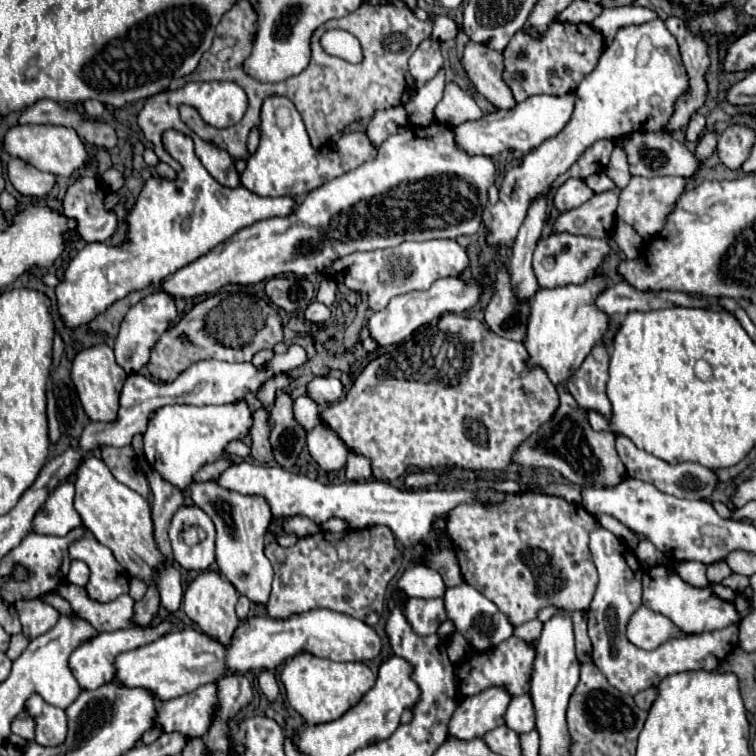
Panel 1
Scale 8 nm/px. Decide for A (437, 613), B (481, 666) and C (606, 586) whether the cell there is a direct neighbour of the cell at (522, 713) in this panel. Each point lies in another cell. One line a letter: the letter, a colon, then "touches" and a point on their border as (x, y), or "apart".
A: apart
B: touches (523, 691)
C: apart

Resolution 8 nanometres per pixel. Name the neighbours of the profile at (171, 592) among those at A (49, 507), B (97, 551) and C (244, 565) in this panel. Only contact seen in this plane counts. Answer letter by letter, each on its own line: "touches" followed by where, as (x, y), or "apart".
A: touches (73, 504)
B: touches (111, 553)
C: apart

